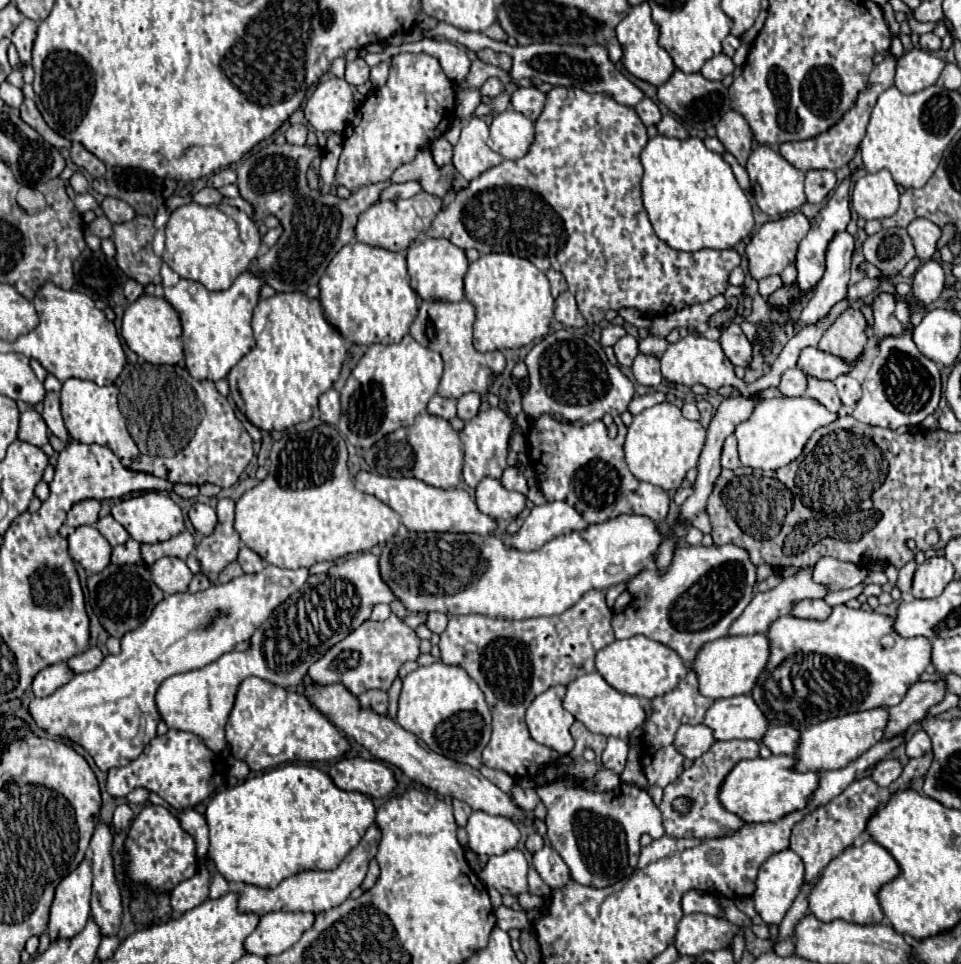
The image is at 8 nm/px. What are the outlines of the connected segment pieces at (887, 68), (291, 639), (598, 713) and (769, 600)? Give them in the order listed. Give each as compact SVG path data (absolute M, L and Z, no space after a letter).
M886 55L882 63L878 63L874 67L874 71L870 73L870 81L868 81L868 89L864 93L858 95L854 107L840 119L840 123L836 123L834 127L830 127L828 131L824 131L822 135L808 139L808 141L798 141L798 143L782 143L778 153L796 169L800 171L808 171L808 169L840 169L844 165L850 163L850 159L854 157L864 133L866 133L866 125L872 113L872 107L876 105L876 99L882 91L886 91L888 87L894 85L894 67L896 67L896 57L894 55Z
M374 553L352 555L346 561L330 567L322 575L310 575L306 579L306 583L298 591L294 591L284 603L280 603L272 611L272 615L266 619L266 623L256 629L256 633L250 639L248 651L224 653L218 661L214 661L214 663L210 663L210 665L206 665L202 669L194 669L194 671L180 673L180 675L174 675L174 677L166 679L158 687L158 691L156 691L158 713L164 719L164 723L168 725L168 729L194 733L216 755L230 755L230 747L228 747L228 743L224 739L224 725L226 725L228 715L232 711L234 695L238 691L238 685L248 675L262 677L262 679L272 681L272 683L276 683L280 687L298 687L304 681L304 677L306 677L308 667L312 663L316 663L322 657L322 653L326 653L332 645L336 645L346 635L350 635L356 627L360 627L370 617L374 605L378 605L378 603L392 603L394 599L396 597L394 597L392 589L380 577L378 557Z
M594 671L588 675L582 675L580 679L574 679L568 685L566 697L564 697L564 707L580 721L584 723L592 733L600 733L606 737L618 737L618 739L628 739L630 733L640 727L646 719L646 711L642 707L640 697L626 695L610 687L604 677Z
M802 569L800 573L796 573L794 577L782 579L778 587L766 591L766 593L756 593L754 599L750 601L750 605L740 613L740 617L730 625L728 635L754 635L754 633L768 633L770 625L778 619L784 617L792 611L792 607L802 601L802 599L814 599L814 597L824 597L828 593L828 587L818 585L812 581L812 569Z

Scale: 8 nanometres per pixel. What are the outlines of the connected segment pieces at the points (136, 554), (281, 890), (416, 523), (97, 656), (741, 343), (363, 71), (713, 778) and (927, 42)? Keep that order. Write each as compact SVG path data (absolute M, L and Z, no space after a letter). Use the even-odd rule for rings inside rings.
M128 539L126 543L112 549L112 563L114 565L134 565L140 563L140 543Z
M372 825L366 831L366 835L362 837L362 841L346 855L346 859L334 871L302 871L302 873L296 873L296 875L284 879L276 889L262 889L262 887L246 885L238 893L238 911L254 913L258 917L262 917L266 913L274 913L274 911L292 911L292 913L296 913L296 911L304 911L304 913L328 911L328 909L344 903L350 897L352 889L360 887L370 859L376 857L378 841L380 841L380 829L376 825Z
M370 471L356 473L356 489L370 493L390 505L410 531L450 531L450 533L478 533L488 535L496 529L496 521L480 513L476 501L464 489L438 489L414 477L384 477Z
M90 647L88 651L76 655L76 657L70 657L66 663L68 663L68 669L72 673L84 673L84 671L92 671L96 669L100 663L102 663L102 651L98 647Z
M730 325L722 337L720 337L722 349L726 353L726 357L740 367L748 367L752 361L752 343L746 339L746 335L742 333L740 325Z
M354 59L352 63L346 65L346 75L344 79L350 83L350 85L362 85L368 81L368 75L370 75L370 67L366 65L364 59Z
M716 741L710 751L706 751L702 757L698 757L694 761L694 765L690 769L686 769L676 781L672 781L670 785L664 787L664 797L660 803L660 813L664 819L664 827L666 827L666 835L668 837L696 837L696 839L706 839L706 837L726 837L736 833L742 825L746 825L744 819L740 819L738 815L726 811L718 799L720 793L720 785L724 781L724 777L732 771L732 767L742 761L742 759L756 759L758 757L758 743L756 741ZM676 797L688 797L692 801L692 809L688 815L678 815L672 809L672 801Z
M926 33L926 35L920 35L920 47L922 49L928 49L928 51L938 51L942 45L940 37L936 37L934 33Z

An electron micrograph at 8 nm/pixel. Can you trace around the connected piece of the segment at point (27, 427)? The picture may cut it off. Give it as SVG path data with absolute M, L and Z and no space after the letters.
M28 409L26 413L20 415L18 439L36 447L42 447L48 443L48 427L40 413L36 413L34 409Z

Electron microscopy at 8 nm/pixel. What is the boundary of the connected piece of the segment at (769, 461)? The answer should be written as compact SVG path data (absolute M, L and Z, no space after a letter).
M774 397L774 399L762 399L748 421L740 423L734 431L738 439L738 453L740 461L746 467L762 469L762 471L776 471L784 465L788 465L792 459L800 455L804 449L804 443L810 439L810 435L828 423L832 423L838 415L824 409L820 403L808 399L808 397Z

